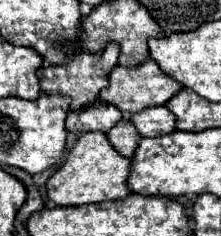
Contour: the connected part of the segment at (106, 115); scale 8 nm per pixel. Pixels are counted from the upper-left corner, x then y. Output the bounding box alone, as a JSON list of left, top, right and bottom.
[67,104,123,134]

